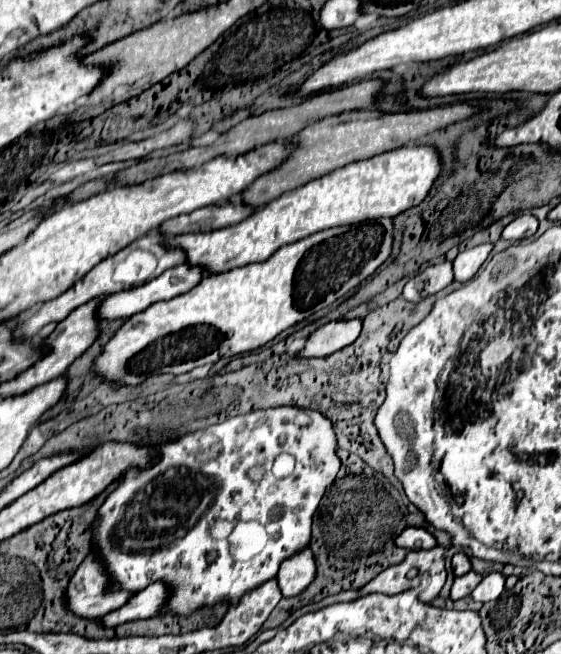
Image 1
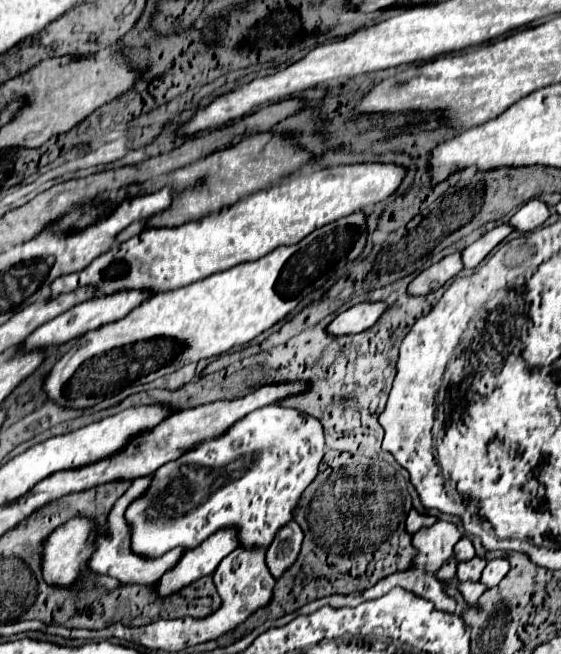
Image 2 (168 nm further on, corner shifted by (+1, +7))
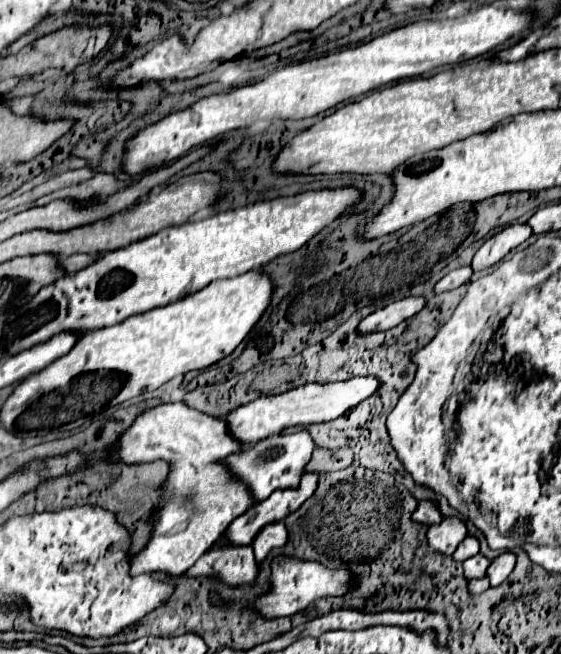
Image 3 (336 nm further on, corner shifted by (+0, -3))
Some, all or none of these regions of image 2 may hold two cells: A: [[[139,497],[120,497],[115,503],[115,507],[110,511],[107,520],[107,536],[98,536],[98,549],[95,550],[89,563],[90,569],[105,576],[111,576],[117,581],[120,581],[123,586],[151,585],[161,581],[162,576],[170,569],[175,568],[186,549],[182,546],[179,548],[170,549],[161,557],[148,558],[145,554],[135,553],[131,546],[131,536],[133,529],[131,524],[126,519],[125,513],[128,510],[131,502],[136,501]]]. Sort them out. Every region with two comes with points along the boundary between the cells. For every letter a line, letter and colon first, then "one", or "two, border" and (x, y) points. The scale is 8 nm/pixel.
A: one

